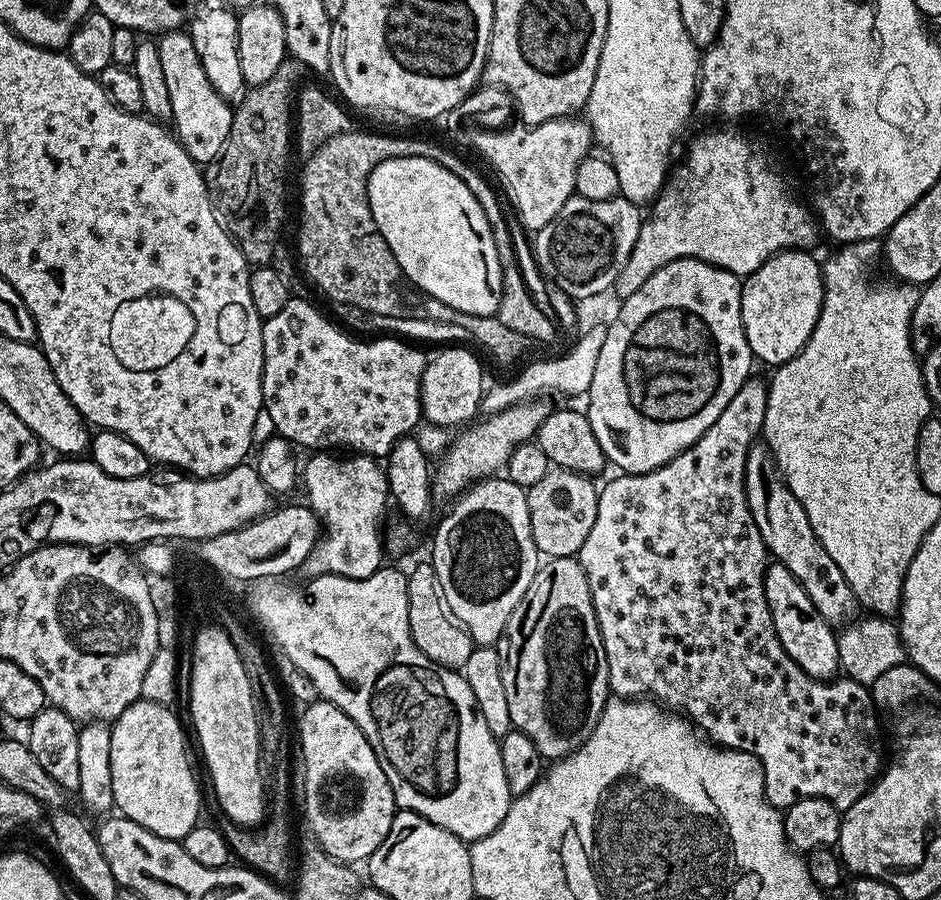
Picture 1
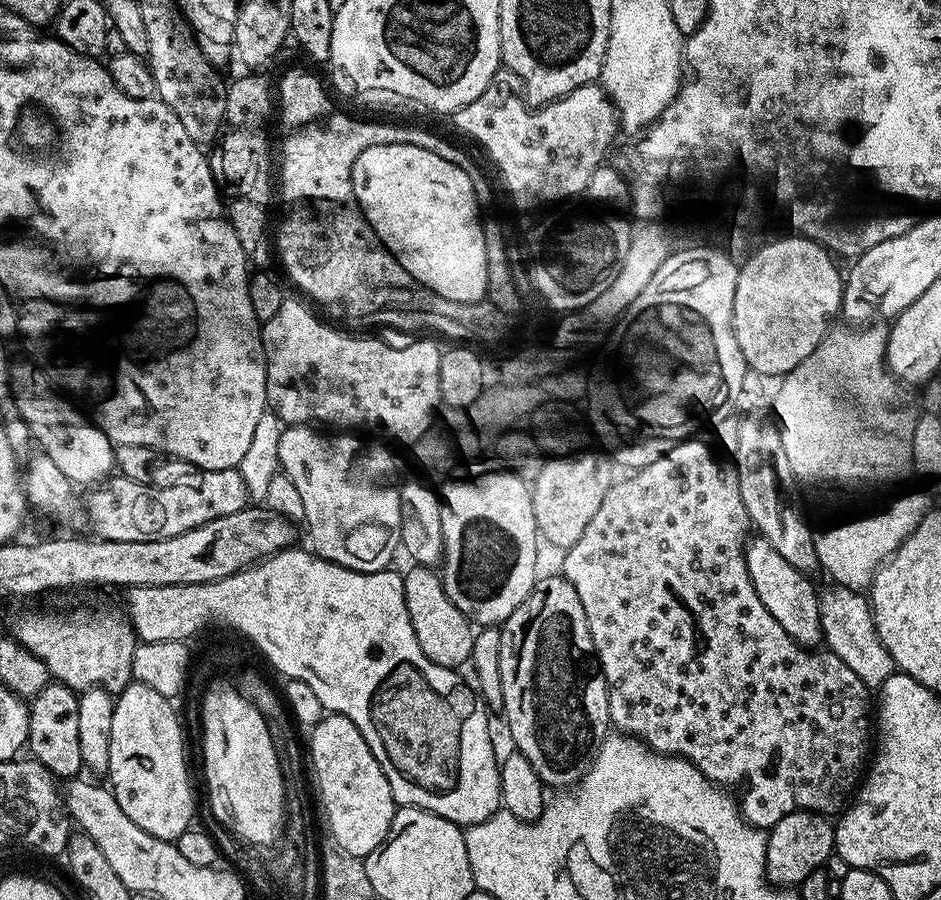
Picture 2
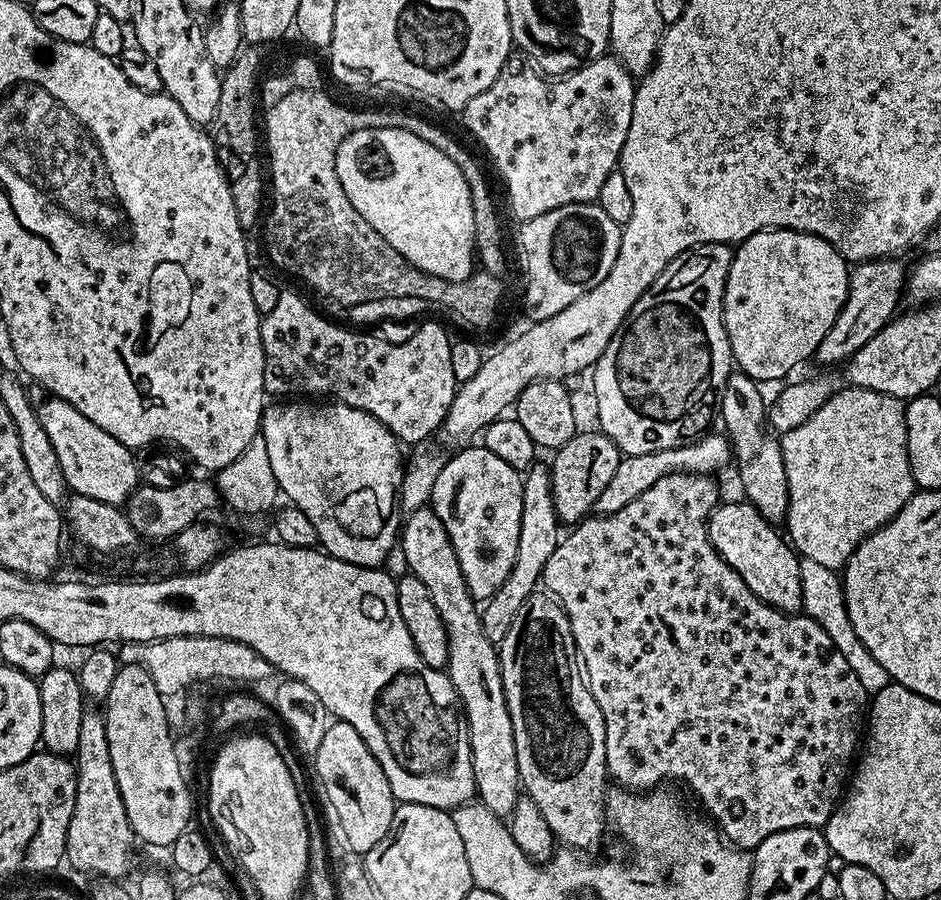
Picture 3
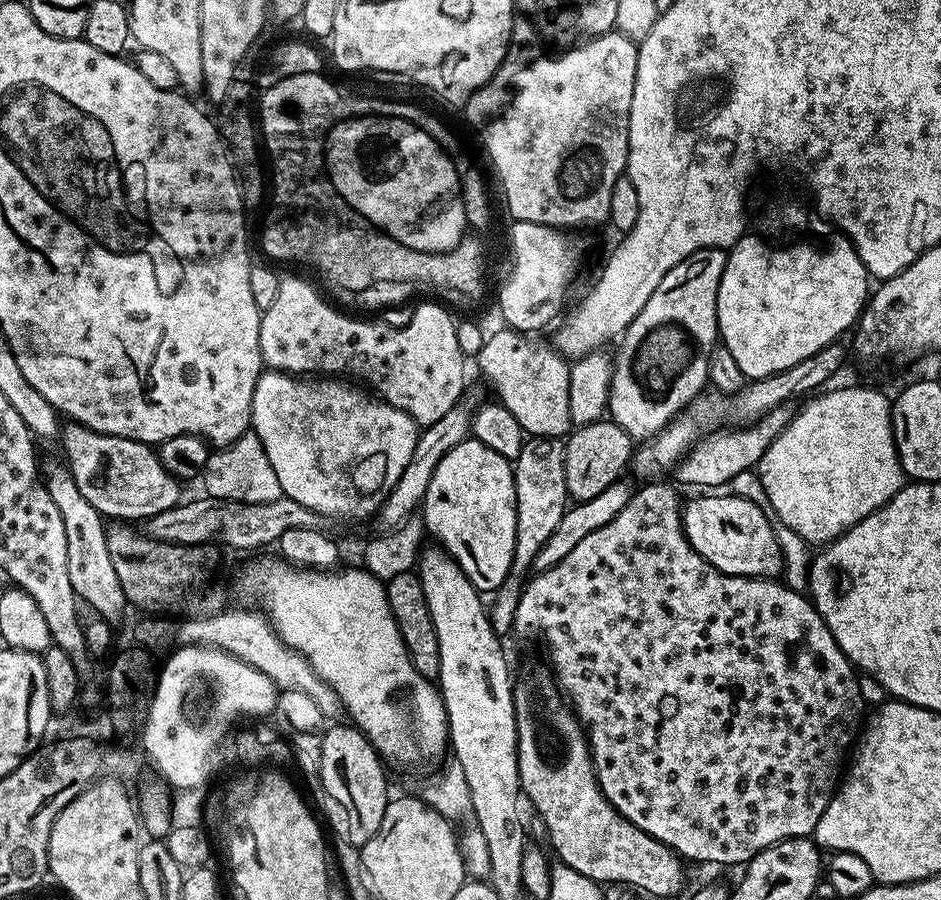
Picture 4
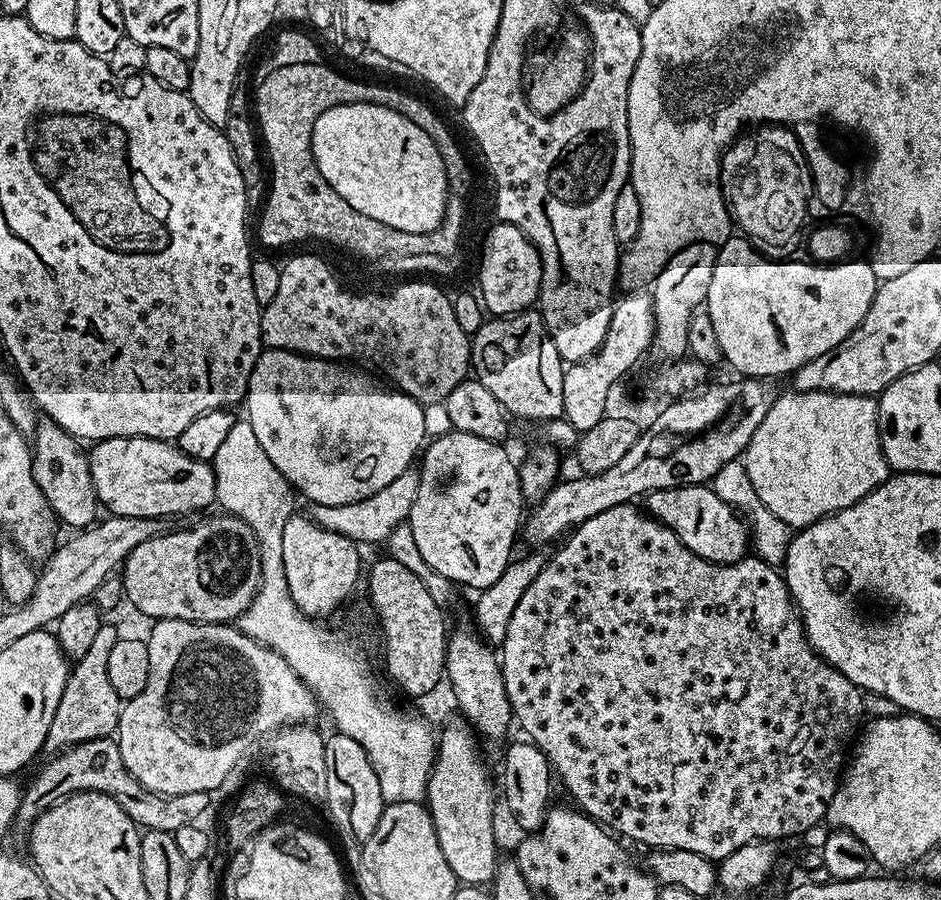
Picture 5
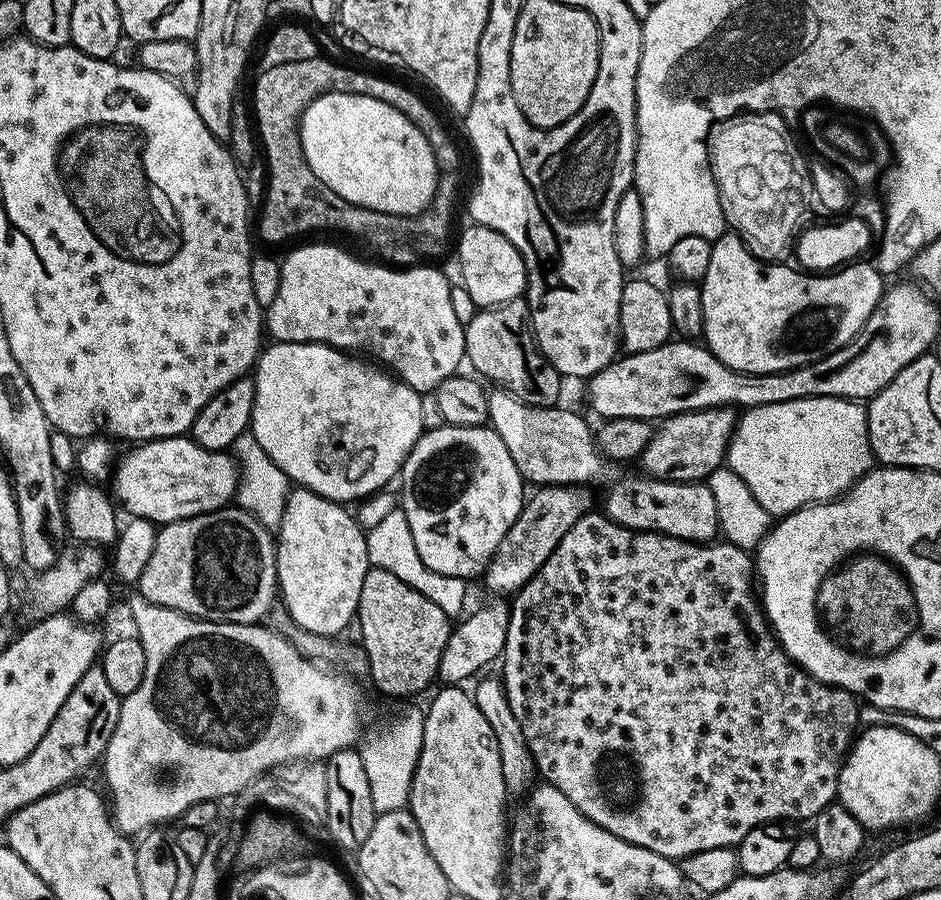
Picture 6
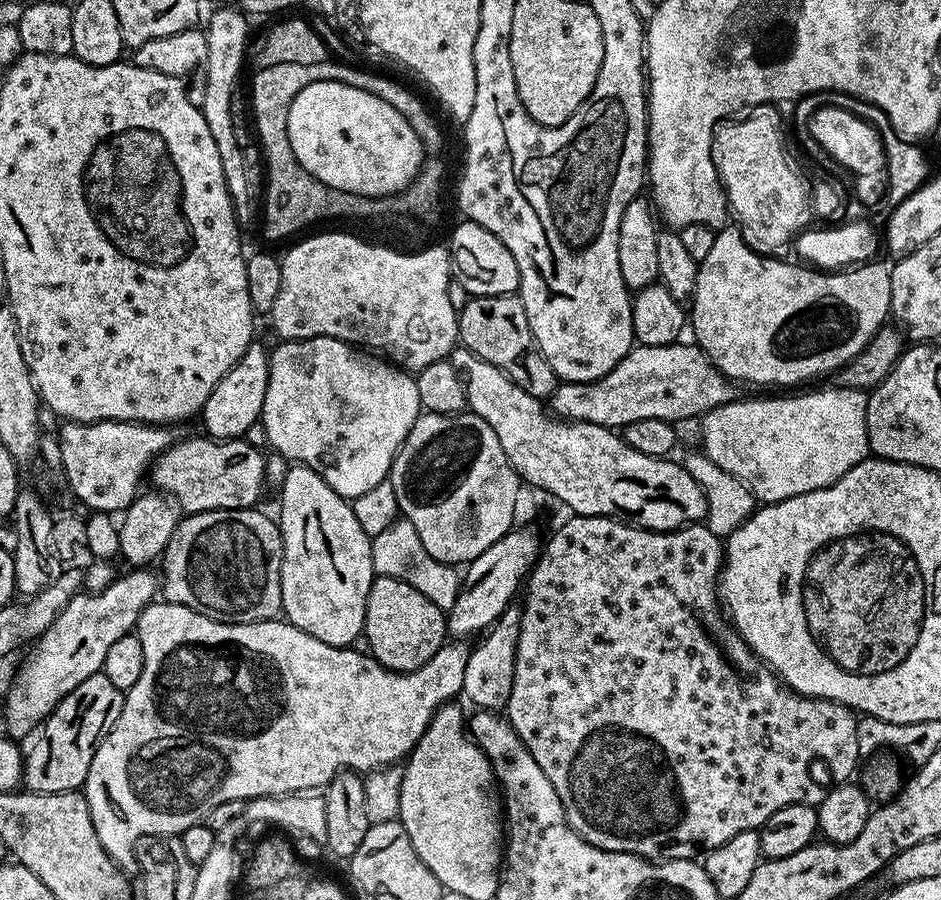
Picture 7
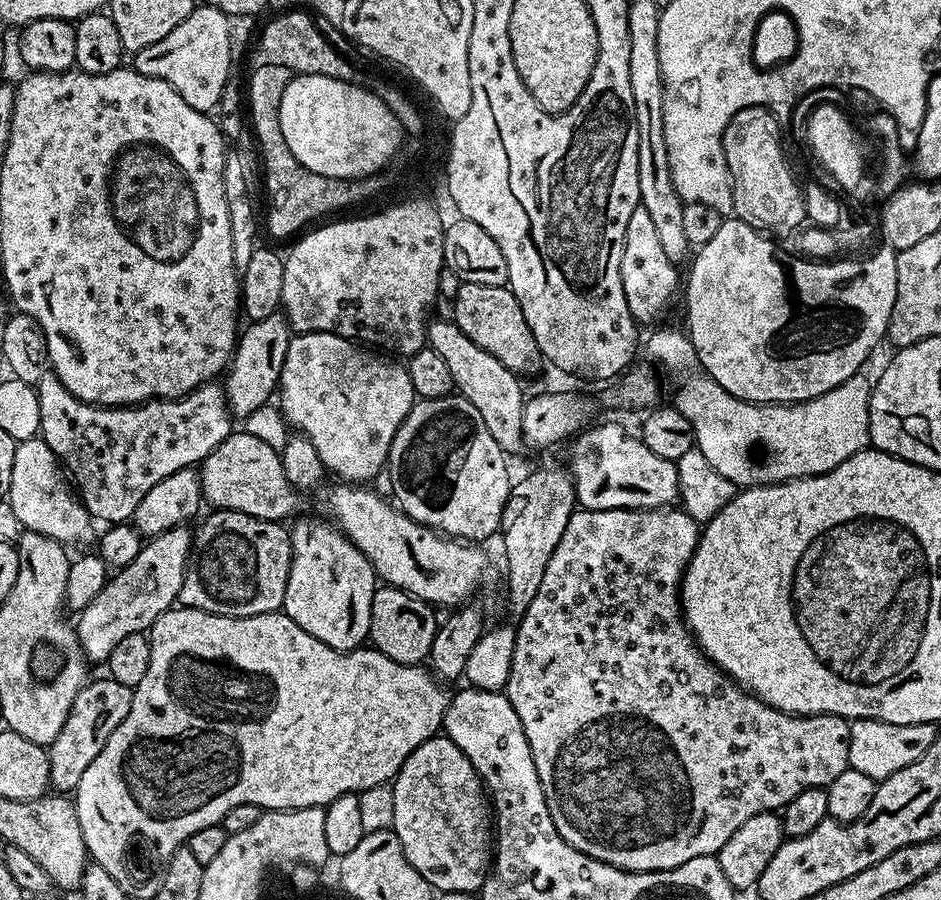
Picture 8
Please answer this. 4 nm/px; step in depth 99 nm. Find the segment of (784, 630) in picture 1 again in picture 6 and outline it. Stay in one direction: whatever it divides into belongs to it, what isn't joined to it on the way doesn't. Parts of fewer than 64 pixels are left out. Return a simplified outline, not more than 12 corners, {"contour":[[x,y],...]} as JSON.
{"contour":[[622,477],[604,500],[615,524],[679,540],[720,531],[707,483]]}

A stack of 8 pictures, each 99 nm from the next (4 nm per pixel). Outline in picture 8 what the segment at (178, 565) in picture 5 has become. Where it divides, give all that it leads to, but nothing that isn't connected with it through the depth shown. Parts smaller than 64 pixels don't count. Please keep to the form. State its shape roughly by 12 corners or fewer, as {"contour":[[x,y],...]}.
{"contour":[[216,510],[195,525],[179,603],[281,611],[283,523]]}

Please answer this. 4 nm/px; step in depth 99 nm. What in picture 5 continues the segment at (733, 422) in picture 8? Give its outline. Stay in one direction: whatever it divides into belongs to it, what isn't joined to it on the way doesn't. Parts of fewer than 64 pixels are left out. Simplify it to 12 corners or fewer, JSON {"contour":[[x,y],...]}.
{"contour":[[777,395],[742,453],[799,530],[890,475],[876,400]]}

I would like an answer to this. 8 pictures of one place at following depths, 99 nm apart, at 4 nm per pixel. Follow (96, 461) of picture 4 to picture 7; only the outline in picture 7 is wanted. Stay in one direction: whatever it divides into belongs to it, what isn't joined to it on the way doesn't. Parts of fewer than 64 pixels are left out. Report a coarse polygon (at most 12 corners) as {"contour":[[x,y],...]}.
{"contour":[[177,439],[150,465],[181,513],[256,508],[265,453]]}

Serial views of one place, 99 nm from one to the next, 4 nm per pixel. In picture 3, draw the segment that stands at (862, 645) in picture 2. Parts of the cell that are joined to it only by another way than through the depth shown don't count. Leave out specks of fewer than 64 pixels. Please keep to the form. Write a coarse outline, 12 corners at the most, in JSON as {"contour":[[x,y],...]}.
{"contour":[[801,559],[803,615],[830,634],[869,694],[890,682],[862,646],[841,577]]}

